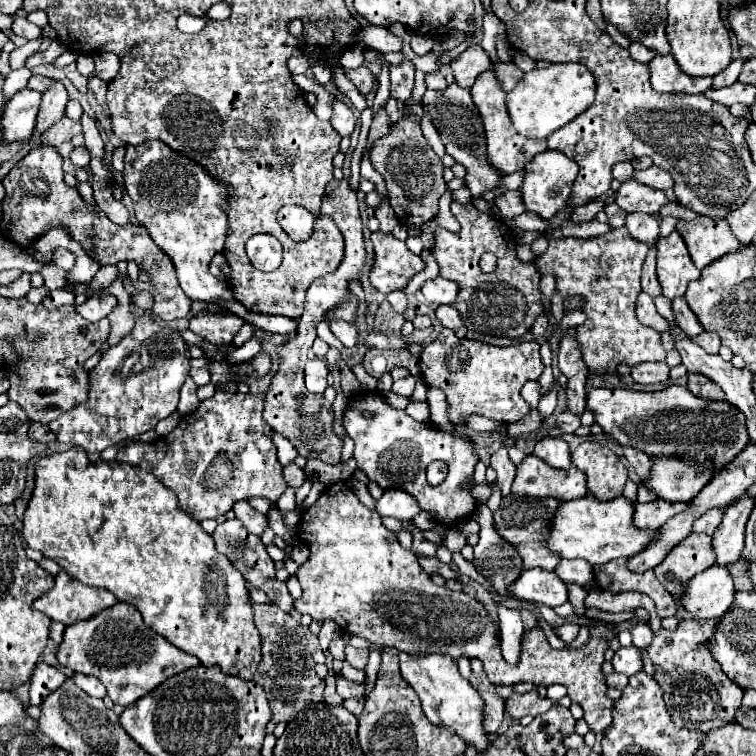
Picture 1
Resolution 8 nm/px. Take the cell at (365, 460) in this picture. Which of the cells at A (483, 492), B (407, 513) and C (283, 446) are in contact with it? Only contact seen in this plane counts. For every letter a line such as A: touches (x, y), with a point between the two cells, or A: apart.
A: touches (473, 496)
B: touches (408, 493)
C: apart

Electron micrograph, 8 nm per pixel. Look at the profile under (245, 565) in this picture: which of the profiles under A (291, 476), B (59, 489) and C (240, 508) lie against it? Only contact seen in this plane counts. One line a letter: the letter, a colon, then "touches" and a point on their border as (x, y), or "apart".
A: apart
B: touches (228, 559)
C: touches (245, 527)

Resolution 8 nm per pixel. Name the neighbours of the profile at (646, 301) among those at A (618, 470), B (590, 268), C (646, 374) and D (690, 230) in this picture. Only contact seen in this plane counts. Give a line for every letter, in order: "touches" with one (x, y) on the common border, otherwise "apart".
A: apart
B: touches (639, 320)
C: apart
D: apart

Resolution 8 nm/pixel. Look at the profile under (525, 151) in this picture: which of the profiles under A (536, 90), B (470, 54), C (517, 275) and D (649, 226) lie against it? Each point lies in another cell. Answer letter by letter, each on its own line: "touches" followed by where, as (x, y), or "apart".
A: touches (513, 124)
B: touches (479, 75)
C: apart
D: apart

